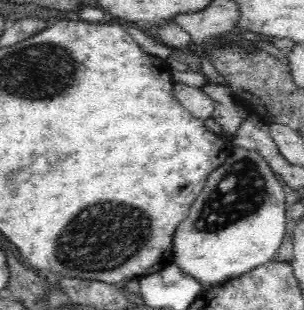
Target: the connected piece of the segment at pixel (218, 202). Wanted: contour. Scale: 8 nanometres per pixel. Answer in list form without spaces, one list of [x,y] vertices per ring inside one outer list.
[[[231,147],[227,161],[207,177],[205,190],[195,200],[187,220],[177,225],[171,244],[172,262],[183,274],[195,278],[201,284],[223,283],[273,261],[285,234],[285,193],[281,182],[261,154]]]

